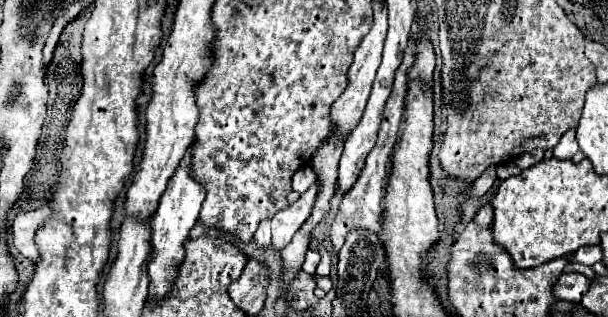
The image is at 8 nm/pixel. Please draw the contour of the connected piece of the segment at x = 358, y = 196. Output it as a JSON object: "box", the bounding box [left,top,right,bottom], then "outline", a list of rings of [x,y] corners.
{"box":[331,39,415,253],"outline":[[[409,39],[409,45],[407,45],[407,51],[403,55],[403,61],[395,73],[395,81],[393,81],[393,91],[391,91],[391,97],[387,99],[387,105],[385,105],[385,113],[383,113],[383,123],[381,123],[381,131],[379,131],[379,139],[377,139],[377,145],[371,149],[367,161],[365,161],[365,167],[361,171],[361,175],[357,177],[355,185],[347,191],[347,195],[343,197],[341,205],[339,205],[339,213],[333,221],[333,227],[331,227],[331,241],[333,241],[333,253],[337,253],[349,231],[353,229],[367,229],[367,231],[373,231],[377,233],[381,229],[381,199],[383,199],[383,185],[385,185],[385,177],[387,177],[387,165],[389,165],[389,157],[391,157],[391,151],[393,151],[393,145],[397,141],[397,135],[399,135],[399,127],[401,127],[401,119],[403,119],[403,99],[405,99],[405,91],[407,91],[407,69],[413,65],[413,55],[415,55],[415,41]]]}

